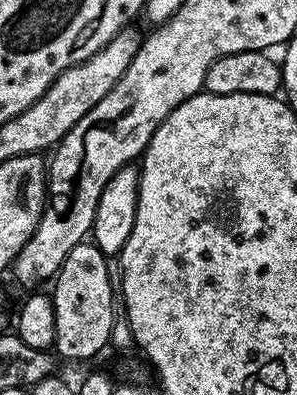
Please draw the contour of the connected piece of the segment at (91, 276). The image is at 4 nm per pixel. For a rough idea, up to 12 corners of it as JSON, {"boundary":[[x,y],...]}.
{"boundary":[[67,252],[52,286],[56,353],[95,357],[112,336],[107,256]]}

